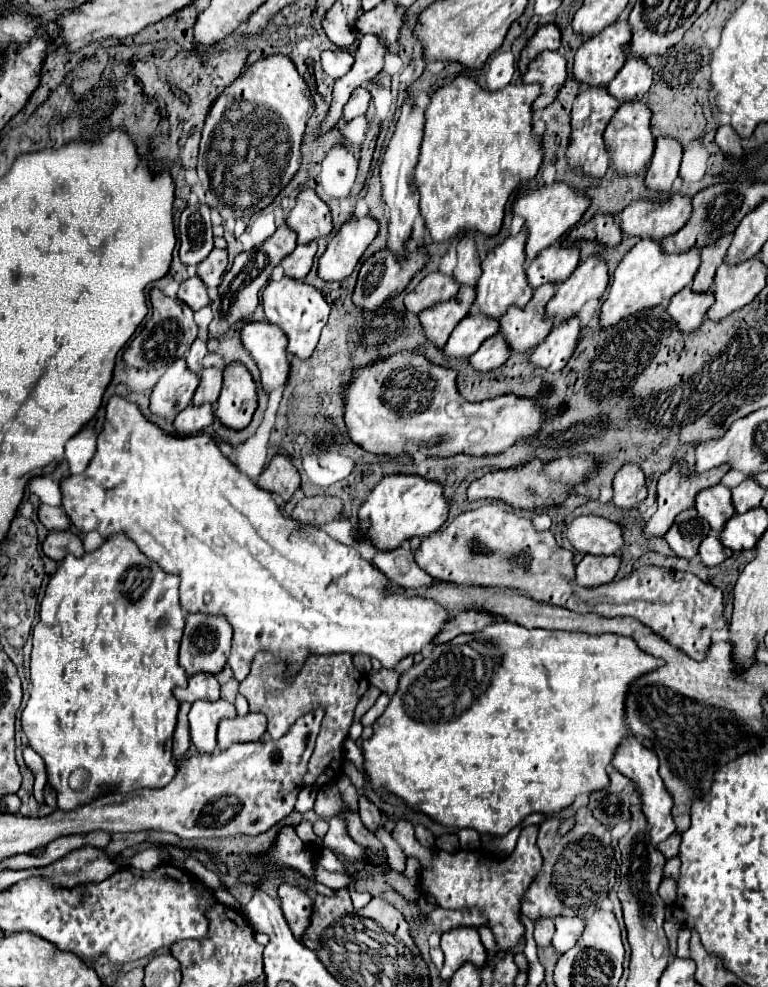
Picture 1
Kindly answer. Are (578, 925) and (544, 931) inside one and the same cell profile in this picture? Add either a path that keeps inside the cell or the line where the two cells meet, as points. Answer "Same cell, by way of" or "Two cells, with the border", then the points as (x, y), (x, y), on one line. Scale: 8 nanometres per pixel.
Two cells, with the border (552, 918), (556, 927), (556, 931), (553, 935), (552, 946)

